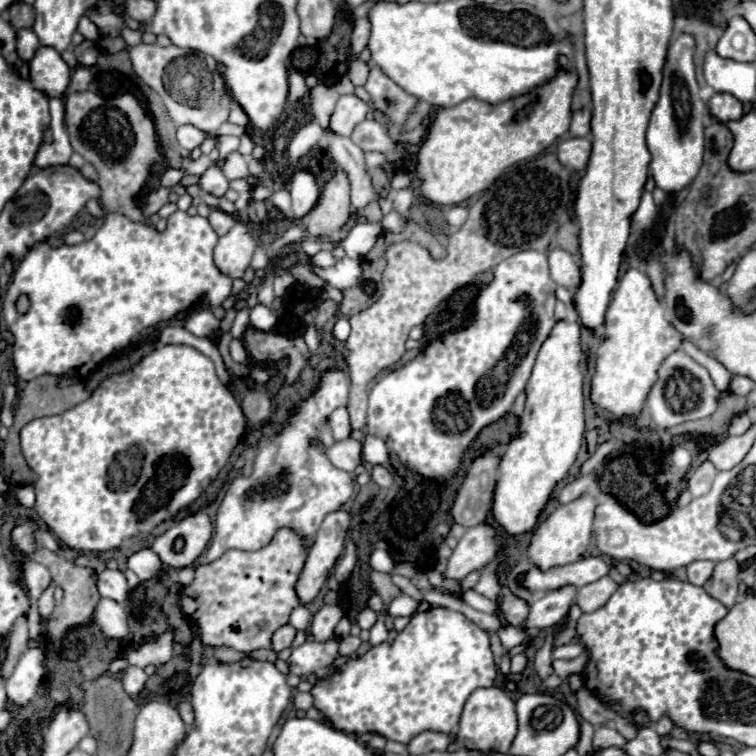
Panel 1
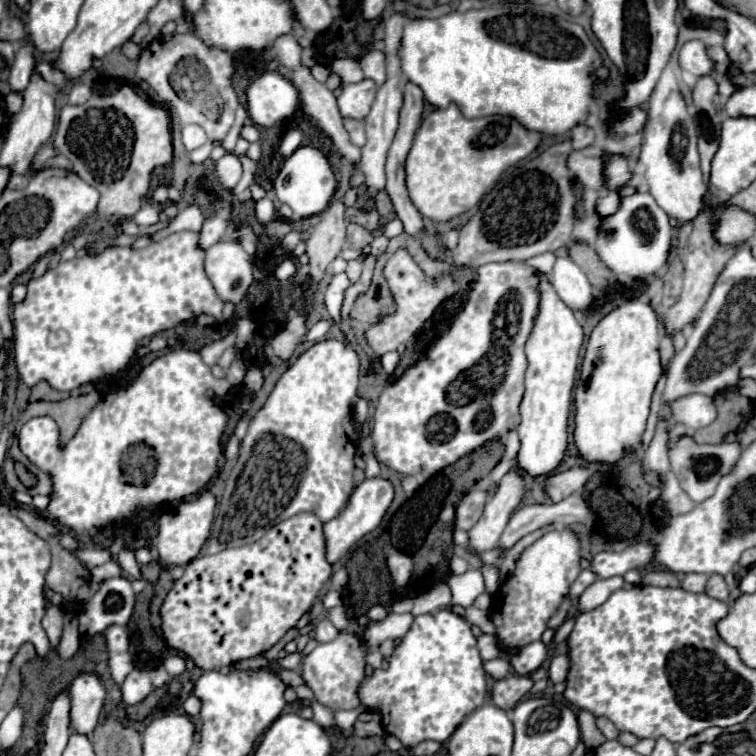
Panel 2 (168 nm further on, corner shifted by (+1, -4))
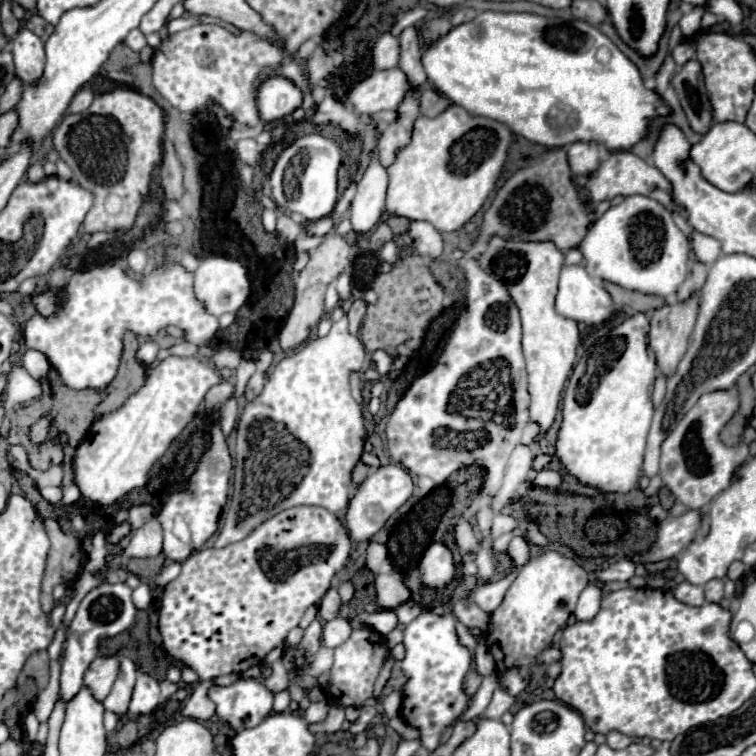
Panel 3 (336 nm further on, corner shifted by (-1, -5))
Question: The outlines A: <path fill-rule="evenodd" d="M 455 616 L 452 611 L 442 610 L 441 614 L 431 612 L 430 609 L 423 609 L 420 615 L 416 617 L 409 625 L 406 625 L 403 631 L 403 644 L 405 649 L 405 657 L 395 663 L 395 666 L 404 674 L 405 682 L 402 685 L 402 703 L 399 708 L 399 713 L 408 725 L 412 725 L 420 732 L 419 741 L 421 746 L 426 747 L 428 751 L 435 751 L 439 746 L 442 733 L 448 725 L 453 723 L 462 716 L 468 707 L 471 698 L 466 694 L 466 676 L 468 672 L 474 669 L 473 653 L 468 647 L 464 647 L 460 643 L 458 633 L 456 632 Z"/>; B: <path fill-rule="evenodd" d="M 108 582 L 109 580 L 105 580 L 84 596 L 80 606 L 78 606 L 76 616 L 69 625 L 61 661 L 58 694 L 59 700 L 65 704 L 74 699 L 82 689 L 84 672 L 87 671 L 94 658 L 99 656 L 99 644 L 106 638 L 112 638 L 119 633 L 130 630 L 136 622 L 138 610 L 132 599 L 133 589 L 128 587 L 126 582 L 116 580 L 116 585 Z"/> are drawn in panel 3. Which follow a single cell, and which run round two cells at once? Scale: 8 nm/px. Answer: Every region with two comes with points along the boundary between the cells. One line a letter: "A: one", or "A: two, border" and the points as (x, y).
A: one
B: one

